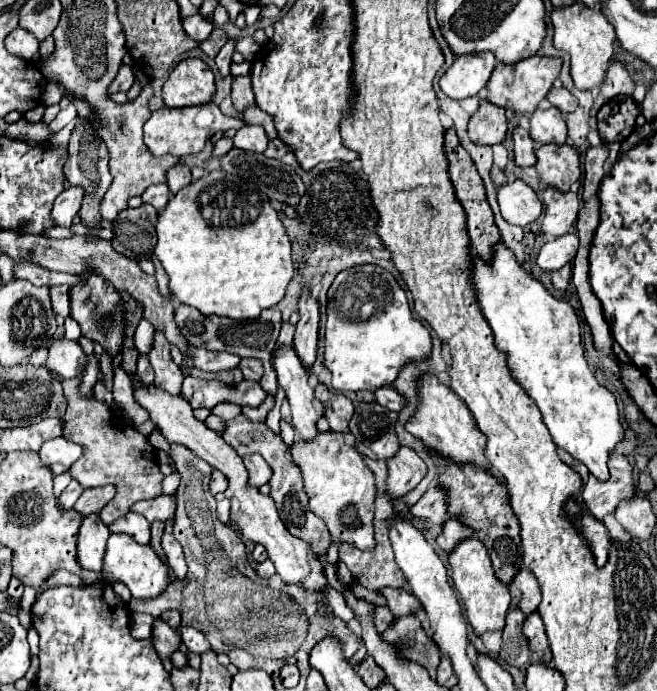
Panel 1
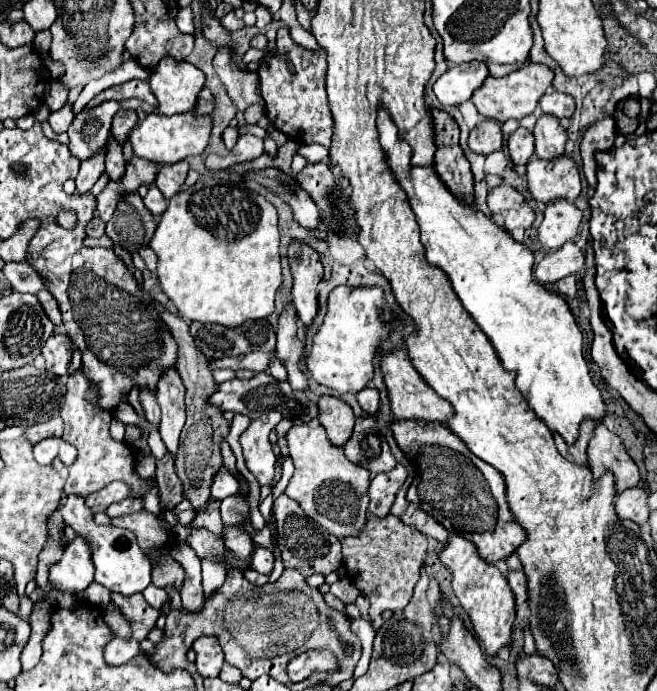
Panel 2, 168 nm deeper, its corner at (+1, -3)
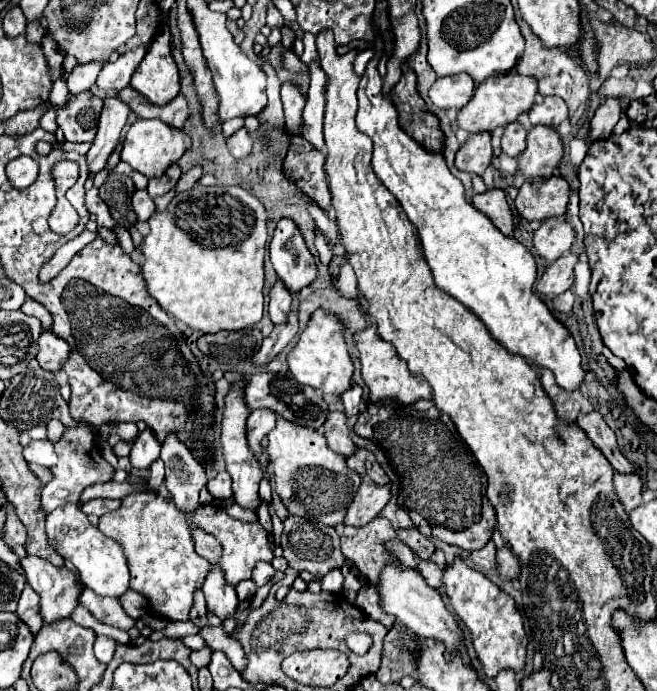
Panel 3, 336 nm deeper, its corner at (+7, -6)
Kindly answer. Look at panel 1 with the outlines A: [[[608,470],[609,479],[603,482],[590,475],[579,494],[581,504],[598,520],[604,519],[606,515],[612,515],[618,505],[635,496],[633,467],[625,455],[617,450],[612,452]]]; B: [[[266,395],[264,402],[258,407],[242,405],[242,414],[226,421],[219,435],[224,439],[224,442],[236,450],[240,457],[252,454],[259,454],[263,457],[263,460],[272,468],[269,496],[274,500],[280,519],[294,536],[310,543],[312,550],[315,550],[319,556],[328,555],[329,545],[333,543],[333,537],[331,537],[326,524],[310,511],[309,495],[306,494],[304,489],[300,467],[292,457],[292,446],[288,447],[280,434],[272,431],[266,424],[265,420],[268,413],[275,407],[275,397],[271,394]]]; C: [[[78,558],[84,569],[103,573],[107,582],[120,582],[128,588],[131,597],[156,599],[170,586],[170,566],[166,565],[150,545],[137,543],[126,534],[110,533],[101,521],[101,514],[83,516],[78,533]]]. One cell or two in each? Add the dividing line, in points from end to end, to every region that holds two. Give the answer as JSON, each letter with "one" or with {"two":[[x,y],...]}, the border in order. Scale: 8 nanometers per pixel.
{"A":"one","B":{"two":[[241,414],[253,422],[265,422]]},"C":{"two":[[111,533],[107,537],[101,571]]}}

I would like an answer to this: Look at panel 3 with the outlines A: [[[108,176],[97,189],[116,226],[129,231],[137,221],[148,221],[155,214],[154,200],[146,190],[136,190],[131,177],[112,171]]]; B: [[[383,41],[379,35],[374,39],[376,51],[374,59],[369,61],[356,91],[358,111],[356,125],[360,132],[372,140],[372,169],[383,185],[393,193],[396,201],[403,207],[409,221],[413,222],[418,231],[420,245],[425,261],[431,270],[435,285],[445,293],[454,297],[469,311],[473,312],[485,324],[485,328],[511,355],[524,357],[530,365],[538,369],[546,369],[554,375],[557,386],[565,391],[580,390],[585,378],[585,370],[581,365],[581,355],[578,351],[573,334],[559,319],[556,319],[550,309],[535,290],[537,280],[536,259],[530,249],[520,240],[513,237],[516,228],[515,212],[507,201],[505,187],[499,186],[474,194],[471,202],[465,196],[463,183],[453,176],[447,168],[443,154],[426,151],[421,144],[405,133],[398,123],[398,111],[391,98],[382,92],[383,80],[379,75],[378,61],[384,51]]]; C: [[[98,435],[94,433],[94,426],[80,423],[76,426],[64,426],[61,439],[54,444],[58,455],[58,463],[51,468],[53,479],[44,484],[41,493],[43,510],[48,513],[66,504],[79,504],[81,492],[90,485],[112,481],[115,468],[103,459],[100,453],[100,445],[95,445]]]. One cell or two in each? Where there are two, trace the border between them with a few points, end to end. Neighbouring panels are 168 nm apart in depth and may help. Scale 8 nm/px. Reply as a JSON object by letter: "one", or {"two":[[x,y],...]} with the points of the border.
{"A":{"two":[[136,190],[131,195],[130,201],[132,211],[138,220]]},"B":{"two":[[470,202],[494,226],[503,233],[512,236]]},"C":"one"}

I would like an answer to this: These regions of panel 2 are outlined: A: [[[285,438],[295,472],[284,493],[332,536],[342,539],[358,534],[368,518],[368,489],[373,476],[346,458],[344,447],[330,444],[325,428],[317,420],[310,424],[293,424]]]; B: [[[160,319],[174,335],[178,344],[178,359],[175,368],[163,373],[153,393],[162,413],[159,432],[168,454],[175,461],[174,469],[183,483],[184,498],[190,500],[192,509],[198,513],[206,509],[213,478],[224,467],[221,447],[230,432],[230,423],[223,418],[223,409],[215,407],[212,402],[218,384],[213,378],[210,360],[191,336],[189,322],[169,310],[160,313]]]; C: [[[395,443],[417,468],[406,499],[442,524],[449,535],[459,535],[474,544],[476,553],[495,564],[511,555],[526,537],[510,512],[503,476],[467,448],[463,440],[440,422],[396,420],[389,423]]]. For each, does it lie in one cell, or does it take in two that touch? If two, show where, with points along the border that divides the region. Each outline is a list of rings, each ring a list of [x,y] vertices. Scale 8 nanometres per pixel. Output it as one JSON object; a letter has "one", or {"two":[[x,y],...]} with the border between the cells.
{"A":"one","B":{"two":[[175,367],[185,391],[183,395],[185,421],[179,435],[177,454],[174,460]]},"C":"one"}

